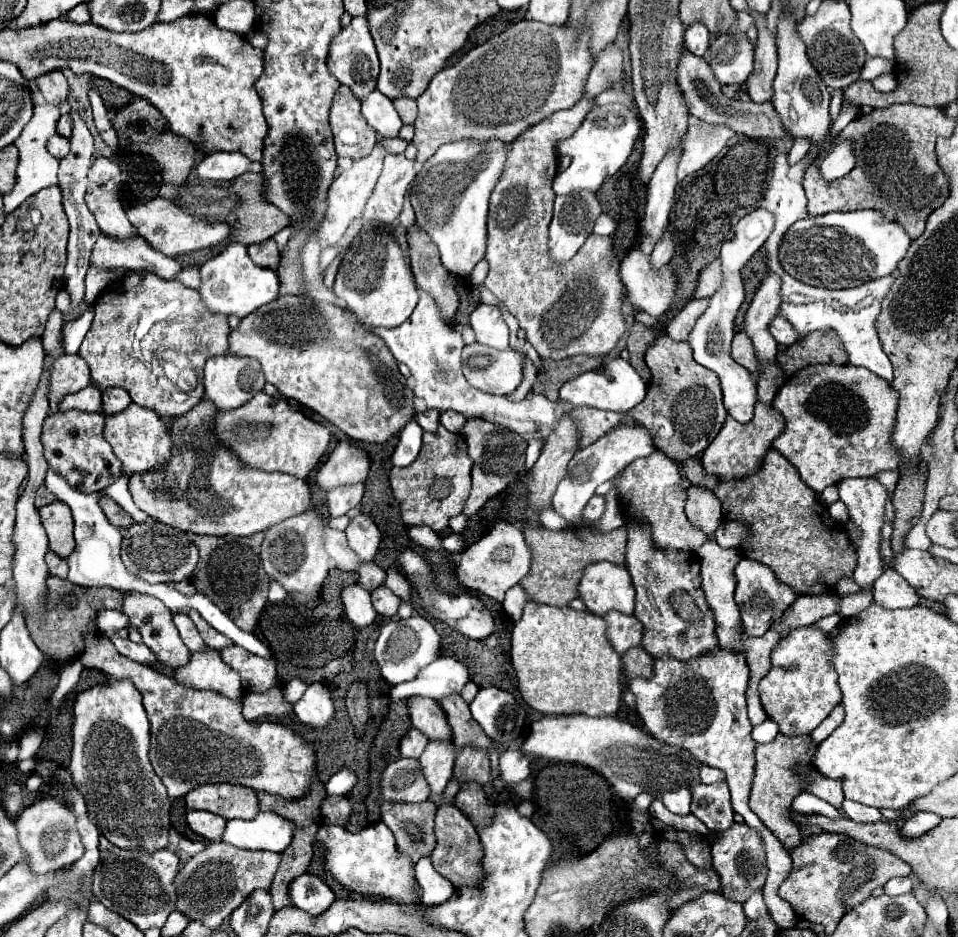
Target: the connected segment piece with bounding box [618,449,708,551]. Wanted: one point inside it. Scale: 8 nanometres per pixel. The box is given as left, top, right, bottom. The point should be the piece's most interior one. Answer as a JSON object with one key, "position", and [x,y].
{"position":[650,488]}

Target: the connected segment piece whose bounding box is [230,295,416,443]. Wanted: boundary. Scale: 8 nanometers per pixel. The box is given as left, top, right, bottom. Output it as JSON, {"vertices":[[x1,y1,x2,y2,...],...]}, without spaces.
{"vertices":[[284,295,284,297,278,297,274,299,272,303,256,309,254,313,250,313,248,317,244,317,238,325,238,329,234,329,230,333,230,353,232,355,238,355,238,357,250,357,250,359,256,359,260,361,262,365,262,373,266,377,268,383,272,383,274,387,278,387,278,391,286,397,286,399,294,399,302,405,306,405,308,409,316,411,318,415,322,415,326,421,330,421,332,425,336,425,340,431,344,431,350,439,356,439,356,441,366,441,366,443,386,443,392,435,396,435,412,417,414,417,414,393,412,389,406,385,406,377,398,371,398,363,394,359,394,355,390,353,390,349,386,347,386,343,372,331,364,329,356,317,352,317,346,309,338,307,338,305,332,305,332,303,320,303,312,297,304,297,304,295]]}

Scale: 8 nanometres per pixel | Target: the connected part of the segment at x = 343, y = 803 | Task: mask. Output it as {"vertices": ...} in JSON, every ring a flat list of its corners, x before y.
{"vertices":[[328,795,322,803,322,817,326,823,332,823,332,825,344,827,350,817,350,811,352,811,352,803,346,797]]}

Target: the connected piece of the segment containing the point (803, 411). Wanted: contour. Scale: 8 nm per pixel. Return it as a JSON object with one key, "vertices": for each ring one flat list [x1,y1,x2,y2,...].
{"vertices":[[808,365,782,385,772,405,786,421,784,431,774,441,774,449,798,469,802,481,816,493,822,493,828,485,836,485,846,477,874,477,880,471,892,471,900,465,896,449,890,447,898,393,894,393,888,381,878,379,868,369,852,365]]}

